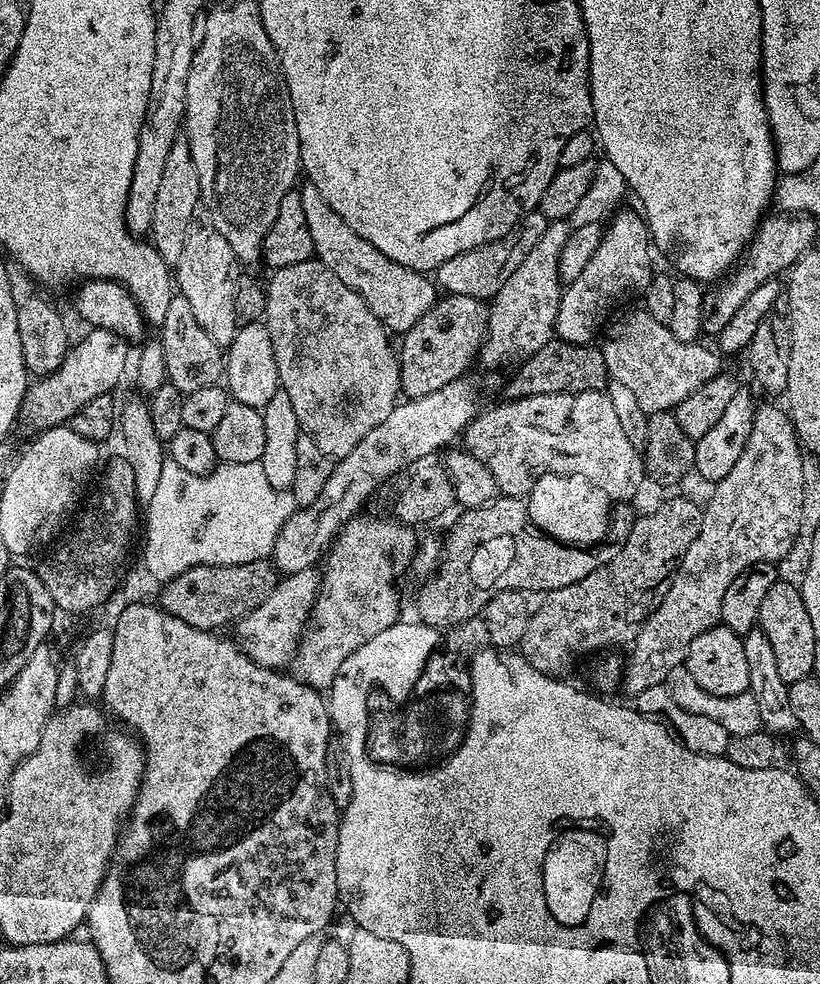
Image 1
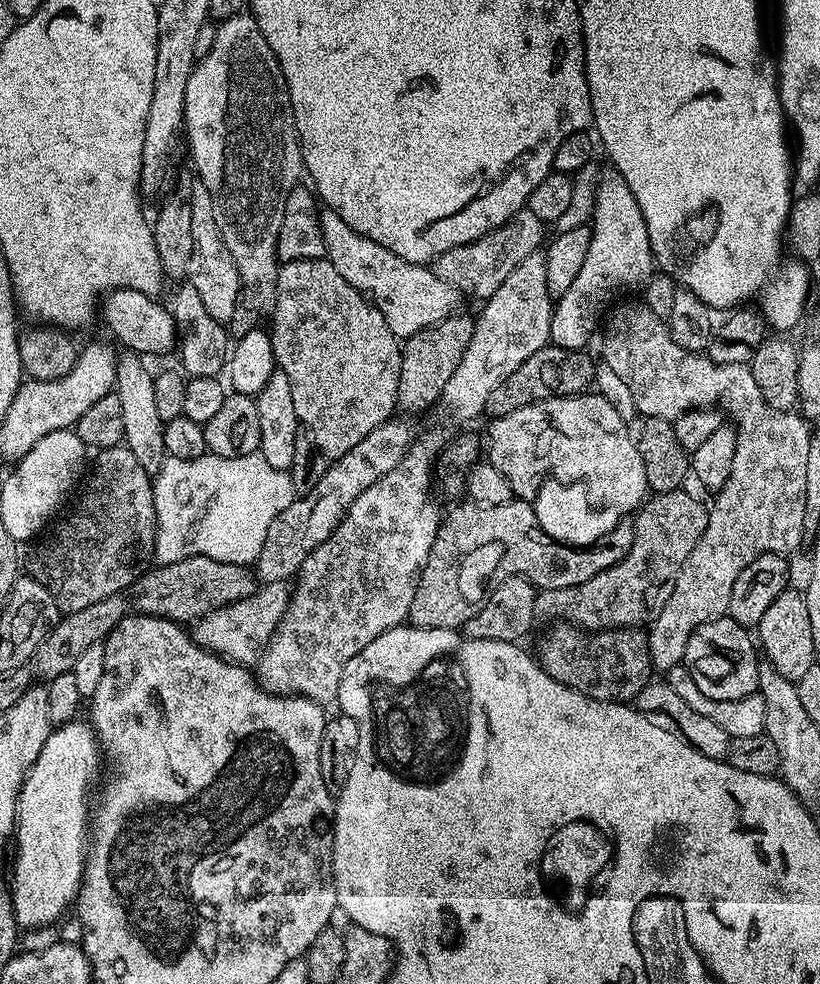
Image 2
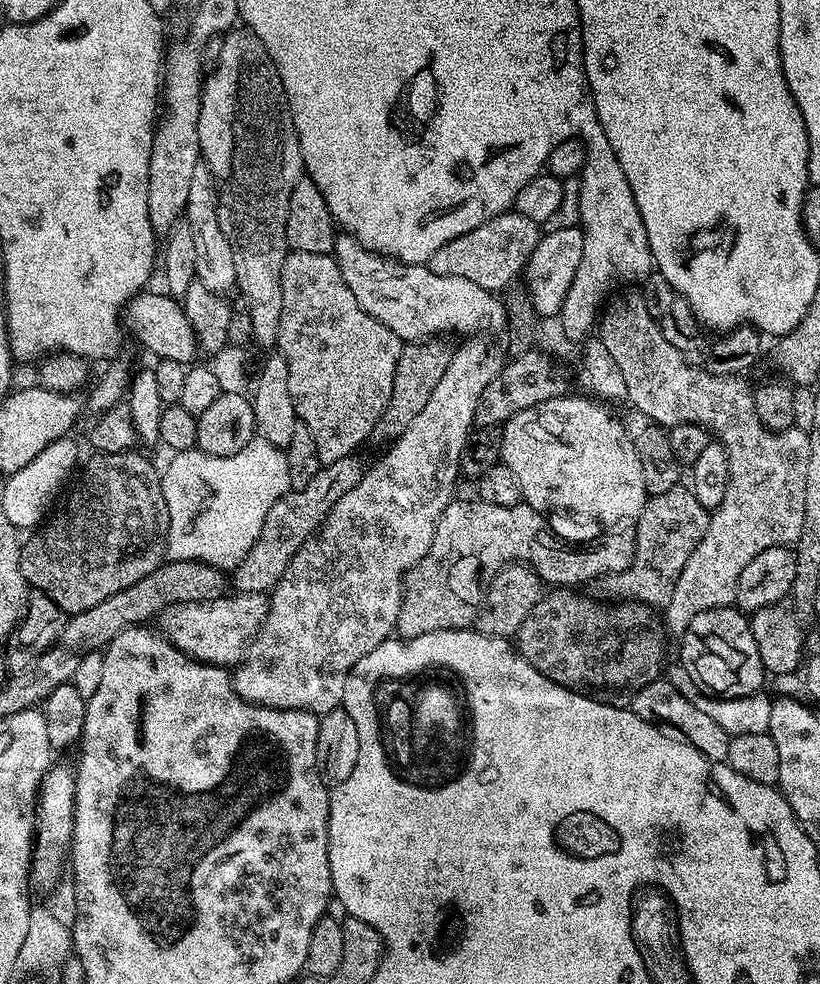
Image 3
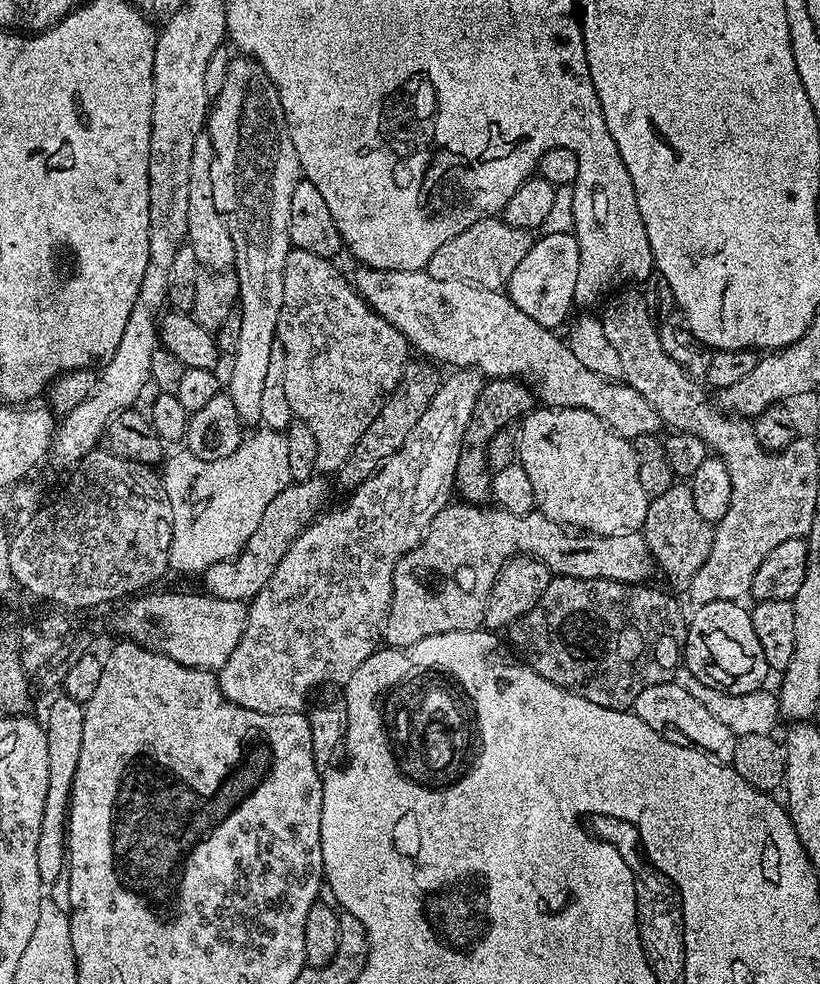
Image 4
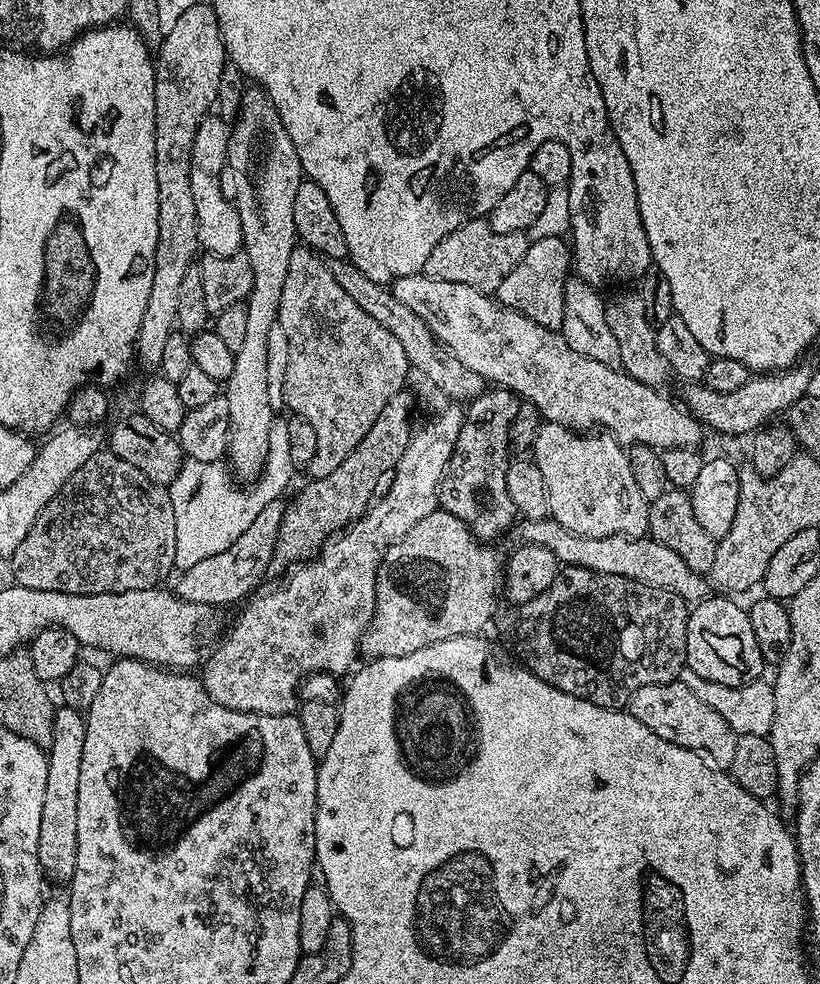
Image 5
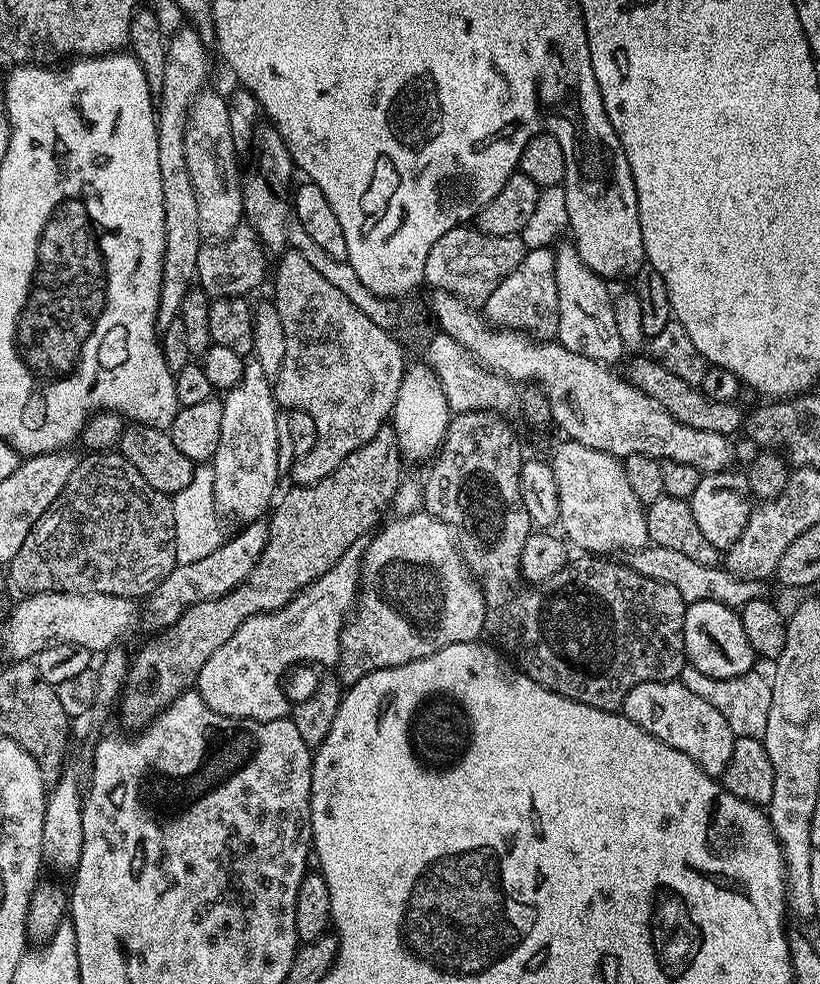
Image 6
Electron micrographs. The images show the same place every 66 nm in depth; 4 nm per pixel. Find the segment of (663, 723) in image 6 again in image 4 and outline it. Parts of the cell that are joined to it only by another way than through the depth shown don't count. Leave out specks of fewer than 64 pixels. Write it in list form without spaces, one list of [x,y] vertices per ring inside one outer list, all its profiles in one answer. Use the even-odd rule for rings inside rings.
[[[674,682],[646,686],[646,690],[638,694],[631,711],[635,712],[638,718],[642,718],[642,722],[646,722],[650,730],[654,730],[671,744],[699,748],[711,760],[716,760],[719,764],[731,765],[737,736],[720,719],[714,718],[714,714],[710,714],[710,710],[706,710],[706,706],[698,702],[698,698],[682,690],[682,686]]]

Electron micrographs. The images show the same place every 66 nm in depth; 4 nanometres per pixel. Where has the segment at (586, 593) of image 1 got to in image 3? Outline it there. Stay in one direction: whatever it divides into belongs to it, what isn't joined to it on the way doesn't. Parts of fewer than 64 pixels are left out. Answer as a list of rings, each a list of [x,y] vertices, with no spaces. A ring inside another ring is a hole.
[[[677,486],[666,494],[654,494],[644,503],[644,509],[634,521],[636,549],[626,574],[616,574],[607,581],[608,588],[620,602],[650,604],[663,609],[674,598],[674,586],[698,542],[708,529],[709,509],[694,498],[691,487]]]

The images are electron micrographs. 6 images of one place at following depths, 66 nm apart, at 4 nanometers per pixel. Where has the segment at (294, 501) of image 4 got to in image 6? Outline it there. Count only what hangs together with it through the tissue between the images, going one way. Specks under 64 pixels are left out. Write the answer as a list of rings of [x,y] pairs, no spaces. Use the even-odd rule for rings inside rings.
[[[259,519],[239,530],[241,532],[237,536],[229,535],[218,550],[214,550],[214,554],[206,554],[206,558],[201,558],[199,562],[177,564],[175,570],[147,596],[148,616],[154,623],[171,626],[190,606],[210,598],[222,598],[248,579],[268,541],[268,526]]]

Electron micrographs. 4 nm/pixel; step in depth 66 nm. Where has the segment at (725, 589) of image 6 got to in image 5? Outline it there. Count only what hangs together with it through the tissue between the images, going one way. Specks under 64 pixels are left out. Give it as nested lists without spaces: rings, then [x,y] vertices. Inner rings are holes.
[[[545,518],[533,520],[527,525],[523,539],[529,544],[548,547],[561,565],[570,568],[585,568],[598,574],[625,576],[646,586],[665,588],[684,599],[685,604],[695,606],[710,595],[710,580],[707,575],[690,570],[674,550],[662,546],[647,535],[607,536],[606,538],[586,538],[568,532],[558,521]]]

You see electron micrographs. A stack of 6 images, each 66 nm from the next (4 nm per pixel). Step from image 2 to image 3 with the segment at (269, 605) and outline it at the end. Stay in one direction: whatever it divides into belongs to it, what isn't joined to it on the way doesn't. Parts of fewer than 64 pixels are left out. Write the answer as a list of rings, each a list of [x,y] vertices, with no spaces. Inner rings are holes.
[[[236,592],[214,598],[210,602],[175,604],[160,613],[159,631],[178,650],[203,664],[235,666],[244,658],[248,645],[259,632],[268,613],[270,596],[266,592]]]

